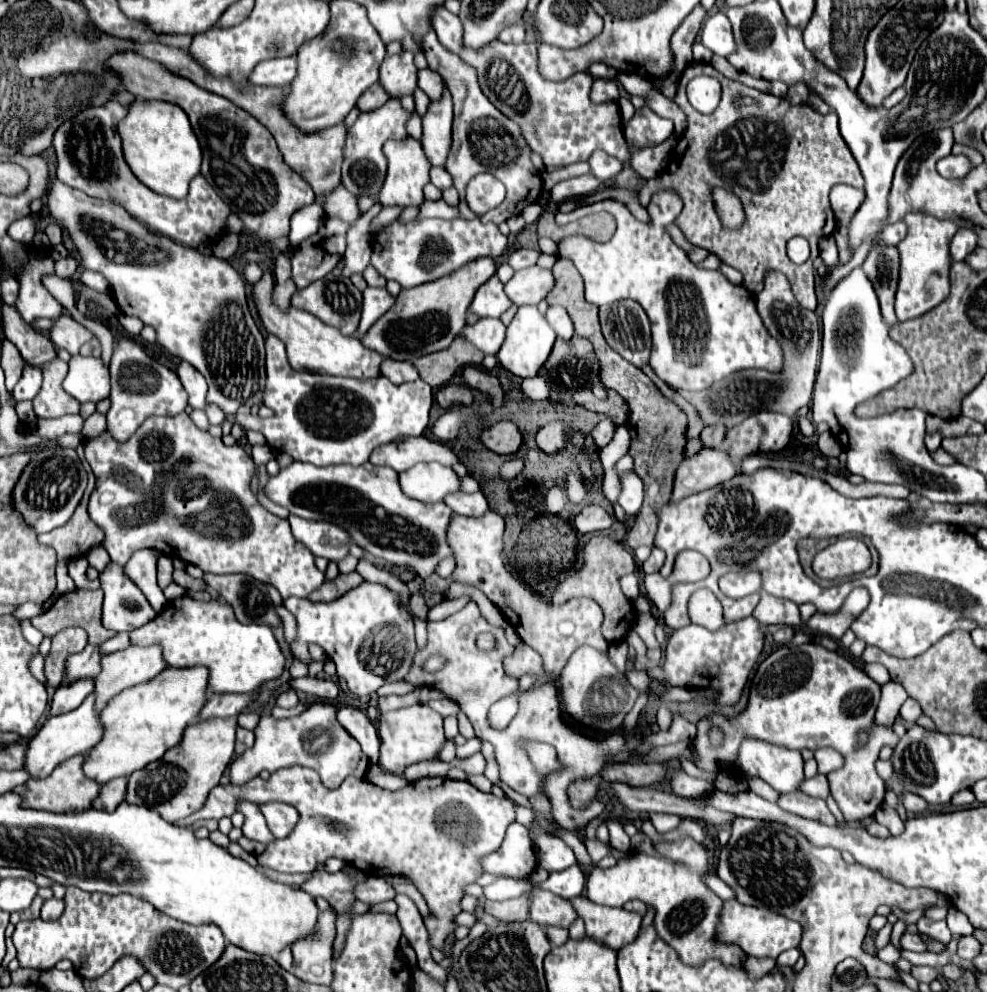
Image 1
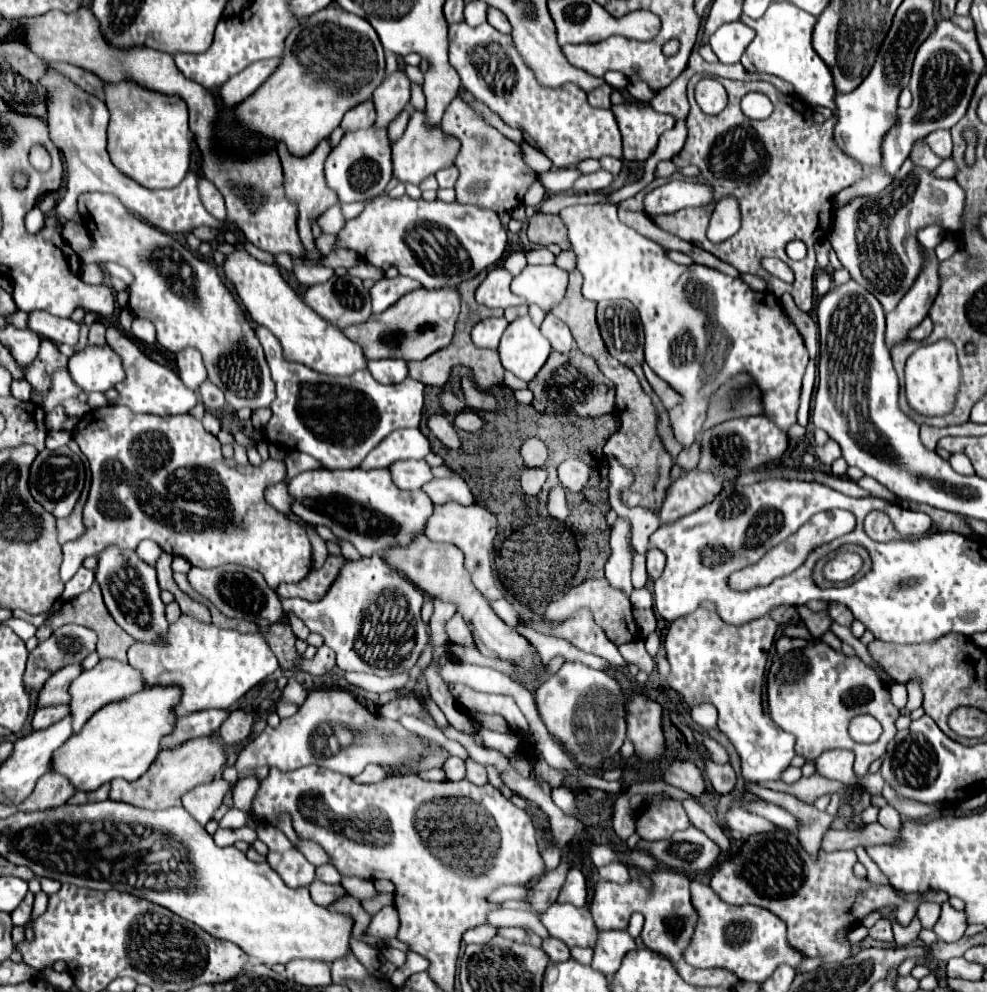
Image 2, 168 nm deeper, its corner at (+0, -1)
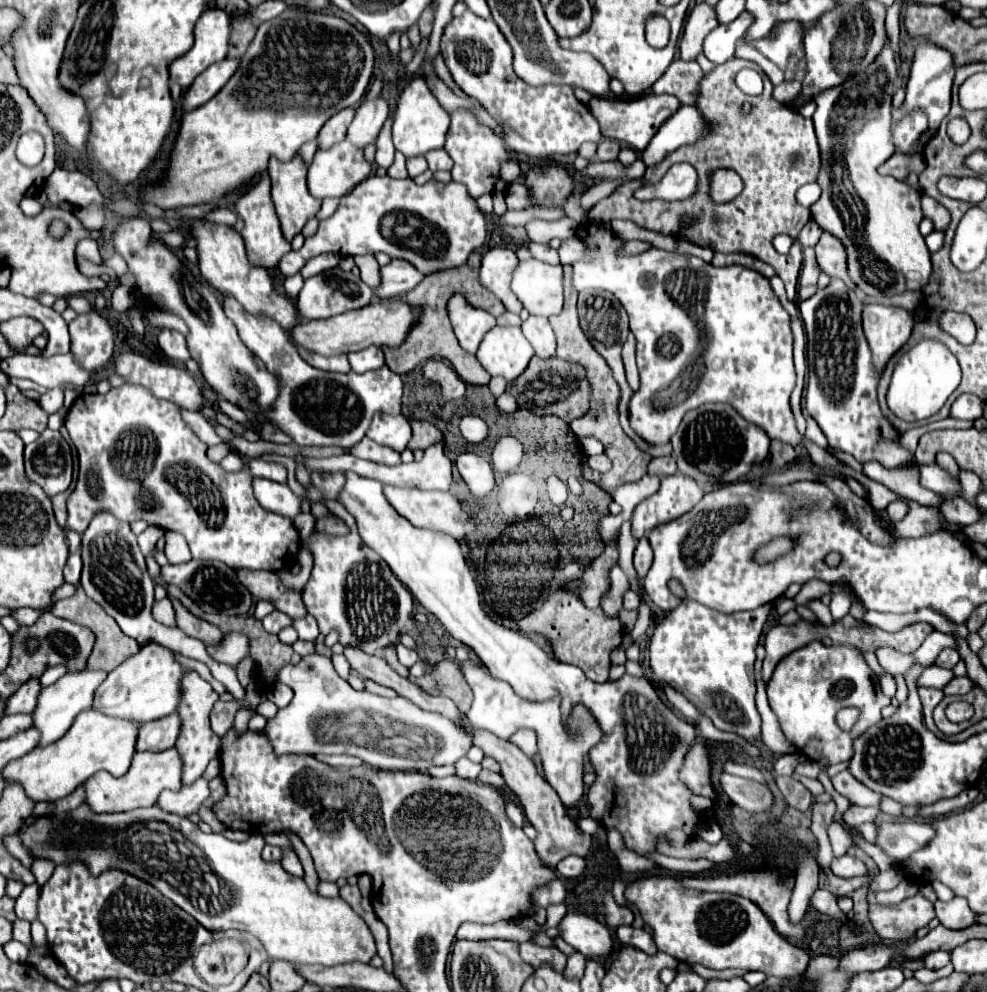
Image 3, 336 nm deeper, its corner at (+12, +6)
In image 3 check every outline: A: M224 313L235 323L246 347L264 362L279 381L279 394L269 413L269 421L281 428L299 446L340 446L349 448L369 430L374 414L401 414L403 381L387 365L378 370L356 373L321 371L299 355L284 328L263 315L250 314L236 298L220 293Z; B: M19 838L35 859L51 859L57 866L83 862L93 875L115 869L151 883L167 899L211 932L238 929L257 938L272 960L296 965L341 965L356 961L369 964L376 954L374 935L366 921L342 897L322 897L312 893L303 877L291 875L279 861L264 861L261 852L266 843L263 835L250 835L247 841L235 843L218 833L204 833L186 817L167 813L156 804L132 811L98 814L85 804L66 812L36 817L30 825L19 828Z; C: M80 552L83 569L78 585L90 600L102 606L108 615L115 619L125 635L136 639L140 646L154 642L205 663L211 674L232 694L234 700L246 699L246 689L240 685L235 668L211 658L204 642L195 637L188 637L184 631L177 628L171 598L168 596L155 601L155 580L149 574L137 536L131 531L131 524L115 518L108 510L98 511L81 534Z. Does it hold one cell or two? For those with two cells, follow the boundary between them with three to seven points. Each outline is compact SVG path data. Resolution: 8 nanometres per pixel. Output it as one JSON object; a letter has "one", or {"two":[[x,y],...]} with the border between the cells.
{"A":"one","B":"one","C":{"two":[[155,601],[151,607],[151,615],[165,626],[176,628]]}}

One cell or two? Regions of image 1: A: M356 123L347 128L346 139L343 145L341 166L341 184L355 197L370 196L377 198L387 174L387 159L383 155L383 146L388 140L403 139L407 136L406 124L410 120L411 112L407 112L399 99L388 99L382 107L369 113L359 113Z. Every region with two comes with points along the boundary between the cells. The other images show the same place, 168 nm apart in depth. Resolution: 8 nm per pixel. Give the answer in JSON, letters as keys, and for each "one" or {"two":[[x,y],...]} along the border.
{"A":"one"}

